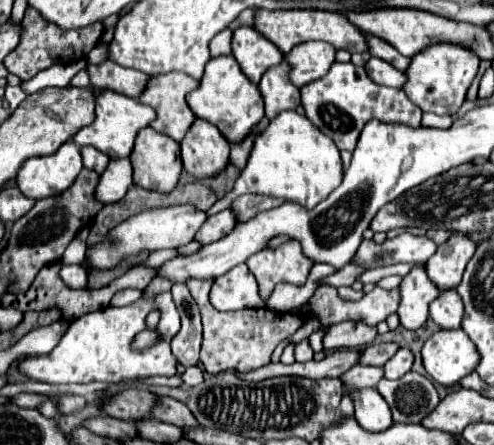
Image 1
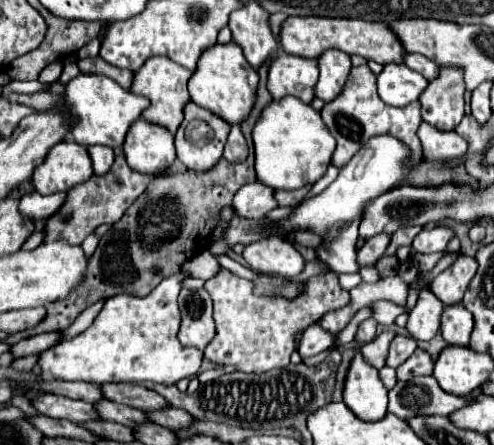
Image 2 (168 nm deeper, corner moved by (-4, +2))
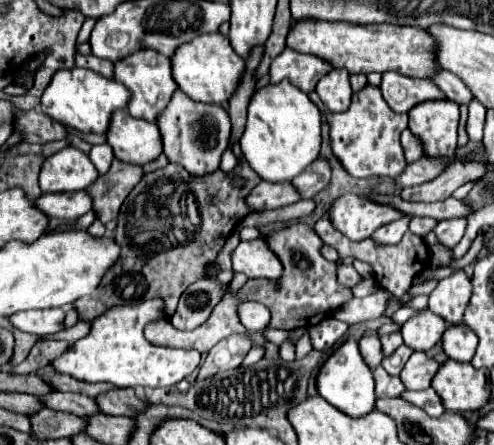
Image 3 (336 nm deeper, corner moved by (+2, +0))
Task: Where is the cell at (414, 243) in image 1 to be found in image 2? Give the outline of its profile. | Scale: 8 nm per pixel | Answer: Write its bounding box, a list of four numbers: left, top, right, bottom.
[414,225,454,253]

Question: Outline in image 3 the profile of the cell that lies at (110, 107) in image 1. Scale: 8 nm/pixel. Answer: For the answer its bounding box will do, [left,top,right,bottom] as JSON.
[40,67,130,135]

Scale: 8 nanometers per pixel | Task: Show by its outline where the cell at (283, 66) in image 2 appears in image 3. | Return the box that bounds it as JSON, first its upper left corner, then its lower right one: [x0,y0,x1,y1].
[270,49,332,93]

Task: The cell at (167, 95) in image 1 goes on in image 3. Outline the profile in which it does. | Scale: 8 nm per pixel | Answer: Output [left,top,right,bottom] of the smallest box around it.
[114,51,178,123]

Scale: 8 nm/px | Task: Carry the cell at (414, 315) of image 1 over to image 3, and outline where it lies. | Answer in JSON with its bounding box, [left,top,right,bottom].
[400,309,446,351]

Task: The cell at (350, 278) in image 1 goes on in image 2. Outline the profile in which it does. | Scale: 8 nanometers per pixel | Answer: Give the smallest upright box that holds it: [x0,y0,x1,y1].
[358,233,392,267]

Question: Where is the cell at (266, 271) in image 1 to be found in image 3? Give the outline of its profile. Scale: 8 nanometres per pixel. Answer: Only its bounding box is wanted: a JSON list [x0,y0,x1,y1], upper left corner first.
[232,237,284,279]

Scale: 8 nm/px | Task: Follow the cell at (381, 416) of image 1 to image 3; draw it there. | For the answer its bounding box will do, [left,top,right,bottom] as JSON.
[318,339,376,417]

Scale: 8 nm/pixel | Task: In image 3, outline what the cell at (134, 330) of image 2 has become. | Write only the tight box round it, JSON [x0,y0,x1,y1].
[52,299,200,387]

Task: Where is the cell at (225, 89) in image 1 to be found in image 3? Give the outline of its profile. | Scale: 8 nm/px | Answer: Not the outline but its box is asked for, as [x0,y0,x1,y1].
[172,33,244,107]

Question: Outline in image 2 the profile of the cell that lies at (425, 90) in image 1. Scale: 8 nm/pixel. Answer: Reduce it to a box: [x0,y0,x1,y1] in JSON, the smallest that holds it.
[418,69,464,131]

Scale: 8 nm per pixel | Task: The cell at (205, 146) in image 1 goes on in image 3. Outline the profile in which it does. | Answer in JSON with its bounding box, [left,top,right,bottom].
[156,89,230,177]

